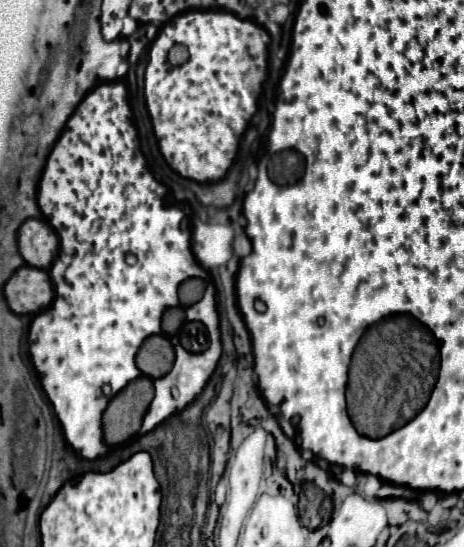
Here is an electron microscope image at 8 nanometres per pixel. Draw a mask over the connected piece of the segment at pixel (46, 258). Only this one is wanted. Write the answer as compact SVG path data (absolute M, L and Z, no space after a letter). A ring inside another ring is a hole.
M30 218L20 226L18 232L18 248L22 258L36 268L48 270L56 258L60 240L56 236L56 230L40 218Z

